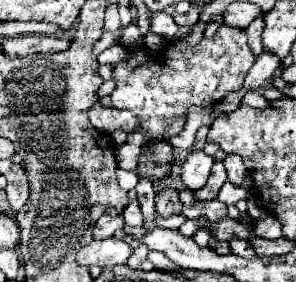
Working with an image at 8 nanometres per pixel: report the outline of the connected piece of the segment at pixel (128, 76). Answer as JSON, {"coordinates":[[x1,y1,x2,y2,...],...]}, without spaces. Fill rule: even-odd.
{"coordinates":[[218,27,214,37,204,39,200,45,188,49,180,43,168,43,162,51,148,51,141,47,129,50,126,61,114,65,116,89,112,91,112,107,128,109,138,119,142,129,136,135,130,135,124,145,118,147,116,159,118,167,134,171,138,165,138,155,144,139,168,139,184,127,186,111,192,105,208,107,218,103,226,93,238,91,244,85,244,77,256,57,252,55,246,35,242,29]]}

